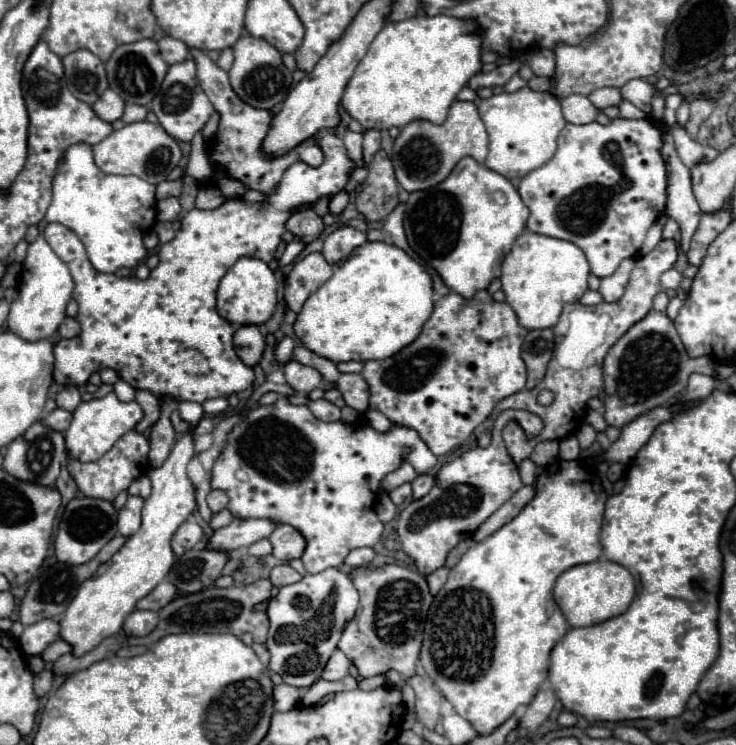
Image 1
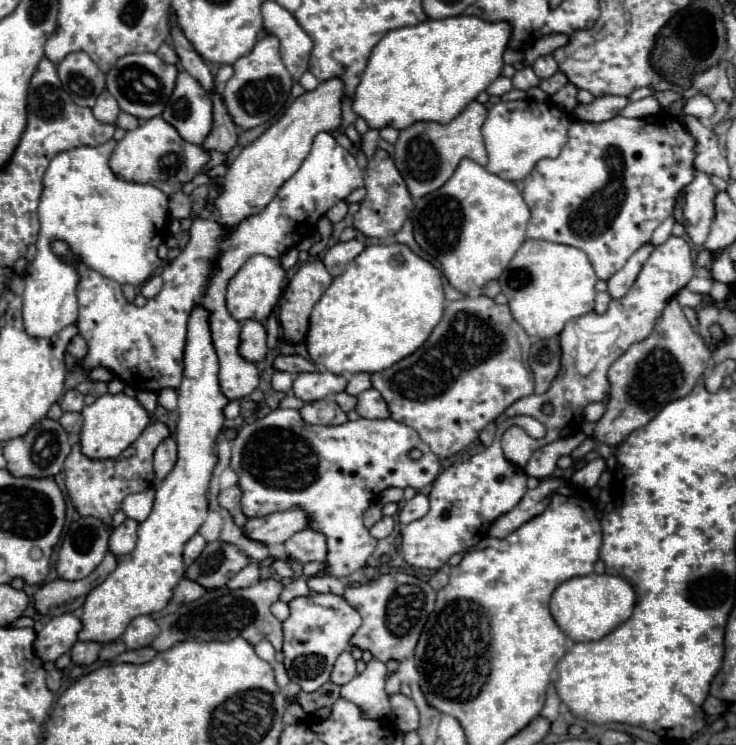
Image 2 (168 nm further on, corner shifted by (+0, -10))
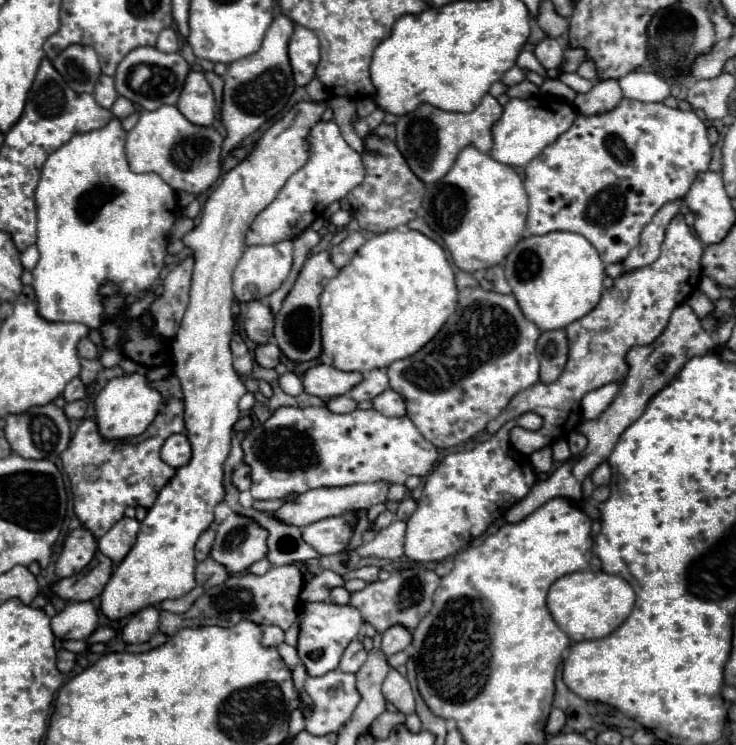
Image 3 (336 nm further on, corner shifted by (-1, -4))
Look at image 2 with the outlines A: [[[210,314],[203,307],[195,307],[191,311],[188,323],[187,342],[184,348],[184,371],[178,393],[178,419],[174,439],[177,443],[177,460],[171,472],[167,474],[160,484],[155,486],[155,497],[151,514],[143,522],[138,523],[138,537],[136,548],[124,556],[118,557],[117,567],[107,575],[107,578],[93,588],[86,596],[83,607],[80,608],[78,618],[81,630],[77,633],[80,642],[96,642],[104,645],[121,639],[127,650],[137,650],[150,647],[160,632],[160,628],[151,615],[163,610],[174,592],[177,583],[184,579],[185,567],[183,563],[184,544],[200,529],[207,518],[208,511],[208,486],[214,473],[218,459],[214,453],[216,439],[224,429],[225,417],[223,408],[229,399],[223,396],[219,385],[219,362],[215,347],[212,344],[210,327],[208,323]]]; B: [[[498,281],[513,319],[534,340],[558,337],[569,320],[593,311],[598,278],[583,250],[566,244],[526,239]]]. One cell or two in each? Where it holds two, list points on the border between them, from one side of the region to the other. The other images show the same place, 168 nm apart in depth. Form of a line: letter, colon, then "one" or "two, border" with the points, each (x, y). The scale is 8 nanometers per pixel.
A: two, border (150, 615), (141, 614), (135, 617), (126, 626), (121, 638)
B: one

